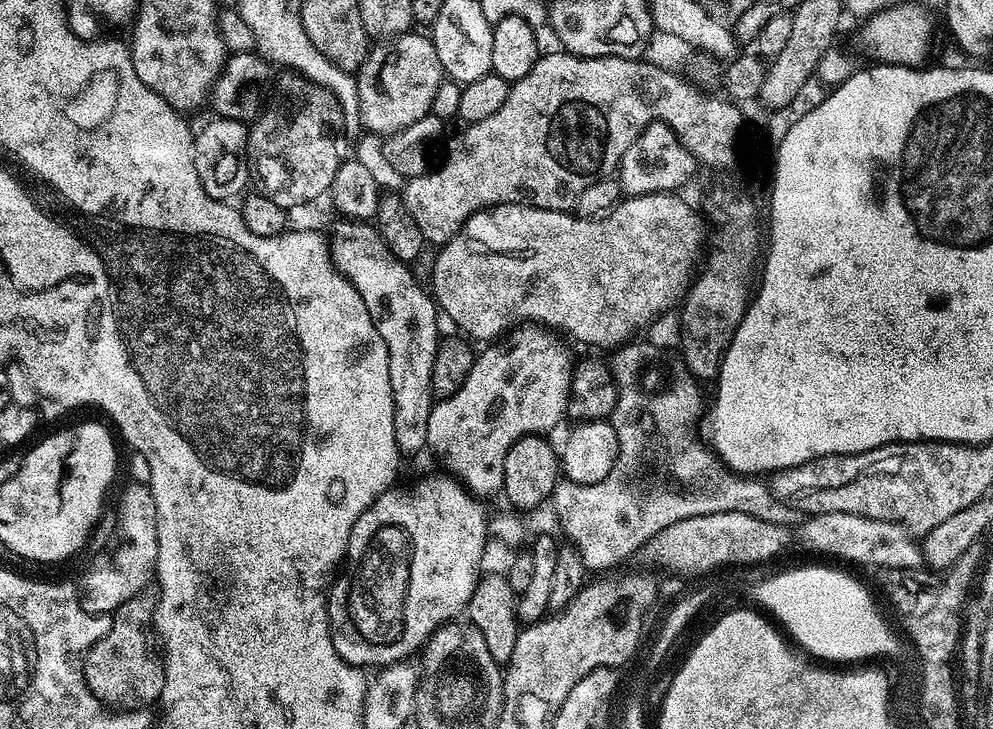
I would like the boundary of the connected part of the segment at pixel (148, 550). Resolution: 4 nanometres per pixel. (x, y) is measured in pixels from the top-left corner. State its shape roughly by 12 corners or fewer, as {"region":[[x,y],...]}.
{"region":[[147,484],[120,496],[120,545],[78,580],[80,604],[111,614],[153,583],[158,510]]}

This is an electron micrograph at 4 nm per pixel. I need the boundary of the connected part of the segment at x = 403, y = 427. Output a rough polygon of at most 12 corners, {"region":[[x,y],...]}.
{"region":[[368,222],[332,261],[388,347],[394,442],[428,448],[438,305]]}

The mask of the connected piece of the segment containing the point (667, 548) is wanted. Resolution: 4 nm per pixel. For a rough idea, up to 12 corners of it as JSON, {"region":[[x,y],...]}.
{"region":[[750,514],[674,522],[642,556],[680,576],[770,562],[781,525]]}

